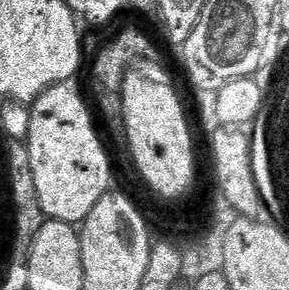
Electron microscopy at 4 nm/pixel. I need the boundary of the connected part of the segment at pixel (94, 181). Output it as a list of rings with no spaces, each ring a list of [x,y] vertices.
[[[62,84],[44,90],[29,110],[27,145],[41,210],[46,219],[72,226],[84,222],[91,208],[111,190],[109,154],[93,127],[94,115],[86,102],[73,84]]]

